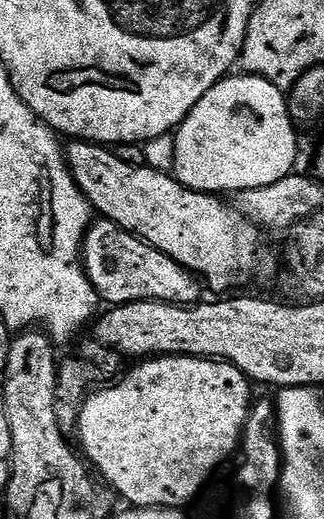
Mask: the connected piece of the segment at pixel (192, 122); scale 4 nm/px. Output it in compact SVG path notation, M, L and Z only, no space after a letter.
M239 74L221 78L217 84L213 86L206 95L196 104L196 108L192 108L192 112L188 112L188 116L177 130L173 131L174 138L174 170L173 177L178 179L181 186L188 187L189 190L197 190L204 194L225 195L225 190L235 190L241 192L244 190L259 190L265 186L276 184L276 180L284 180L289 174L295 173L298 162L298 134L295 123L292 121L288 113L288 98L279 87L273 86L267 78L257 78L254 74Z

